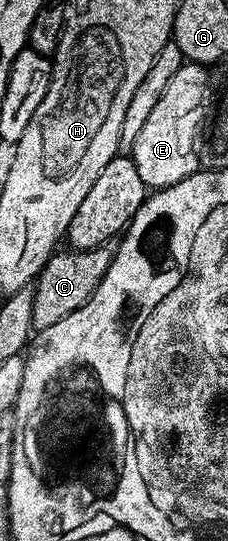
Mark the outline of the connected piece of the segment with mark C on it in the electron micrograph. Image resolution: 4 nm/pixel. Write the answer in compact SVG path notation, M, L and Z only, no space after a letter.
M109 247L89 248L83 252L77 250L55 251L50 257L49 262L42 268L42 273L34 281L32 287L34 290L34 301L32 302L32 324L35 329L41 330L48 326L56 326L60 318L68 318L88 298L93 296L96 286L104 278L108 266L114 260L114 252Z

